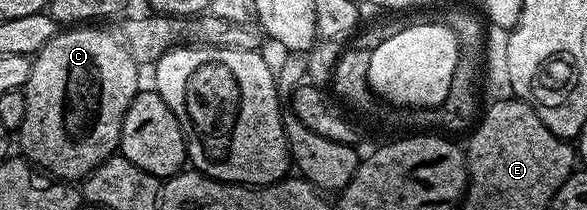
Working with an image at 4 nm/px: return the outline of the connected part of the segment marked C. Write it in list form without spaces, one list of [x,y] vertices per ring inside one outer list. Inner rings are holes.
[[[71,26],[66,30],[56,31],[55,36],[42,50],[36,52],[31,62],[31,73],[25,85],[25,122],[17,130],[19,136],[19,144],[23,147],[22,155],[26,157],[32,165],[38,166],[44,173],[50,174],[52,177],[58,178],[63,182],[75,182],[80,178],[90,176],[94,168],[104,160],[116,155],[119,148],[119,135],[123,129],[123,119],[129,110],[129,106],[133,102],[133,98],[141,90],[139,84],[140,65],[131,56],[131,50],[126,43],[118,35],[115,36],[110,32],[107,26]]]

